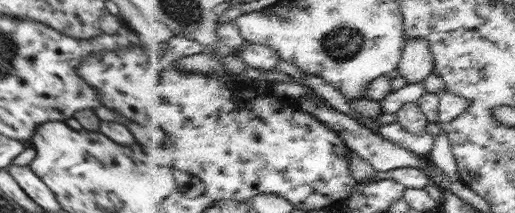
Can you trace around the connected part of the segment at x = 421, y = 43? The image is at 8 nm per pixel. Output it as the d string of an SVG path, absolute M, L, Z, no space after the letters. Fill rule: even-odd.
M420 37L407 41L407 48L399 70L409 83L414 84L426 80L432 72L435 72L436 67L436 55L428 39Z

